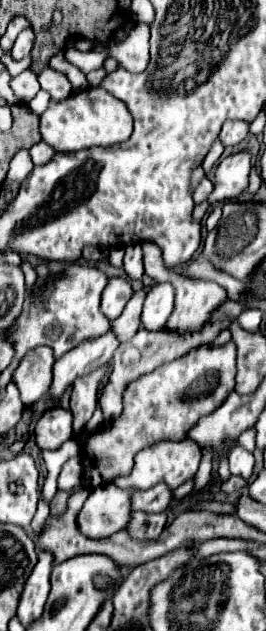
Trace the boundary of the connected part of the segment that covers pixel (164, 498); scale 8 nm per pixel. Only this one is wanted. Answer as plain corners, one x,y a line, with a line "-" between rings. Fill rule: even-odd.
162,483
154,485
154,487
146,489
146,491
136,491
130,497
132,511
146,511
146,513
166,511
170,501
172,501
172,491

